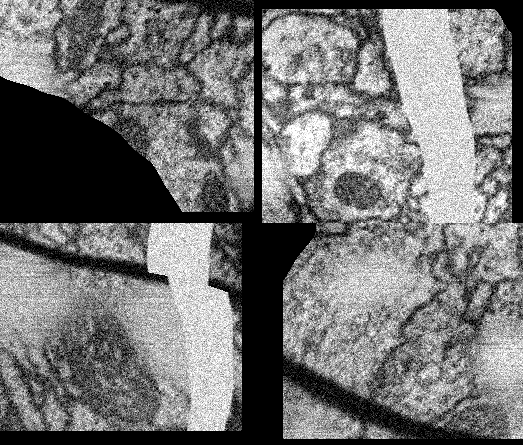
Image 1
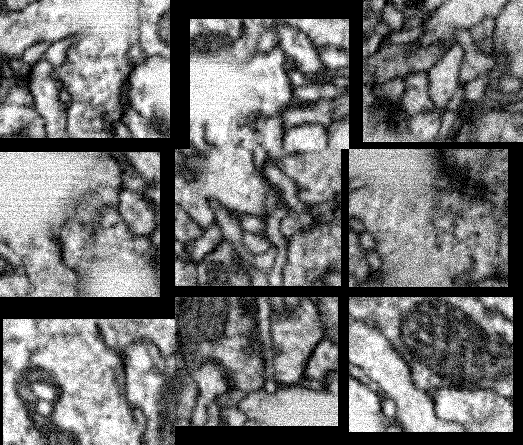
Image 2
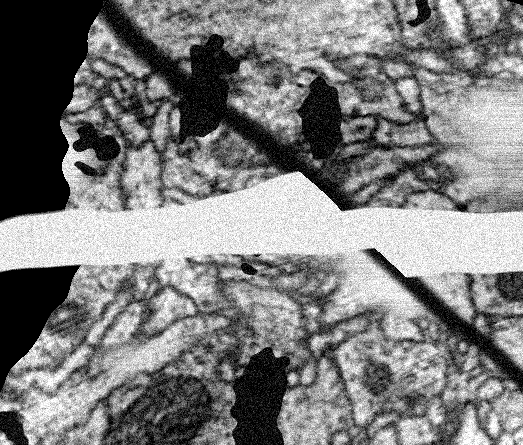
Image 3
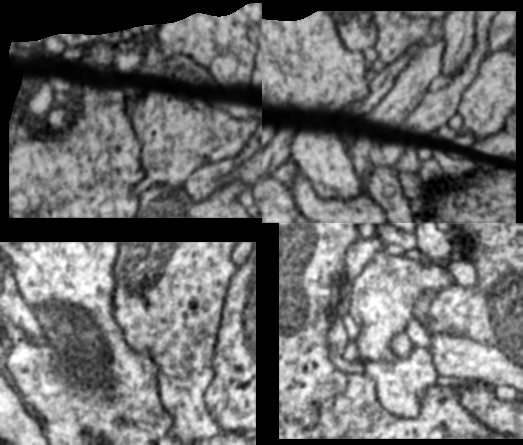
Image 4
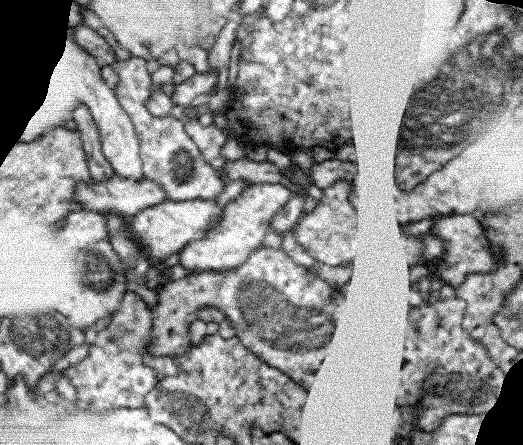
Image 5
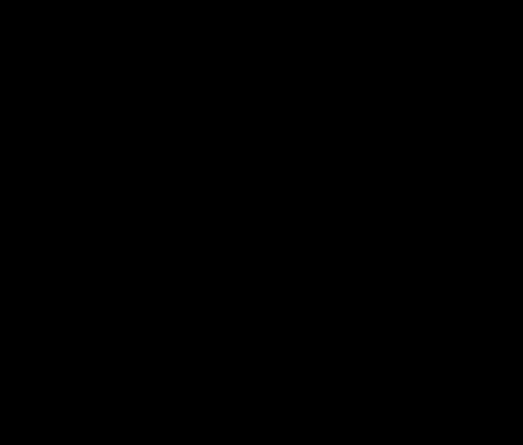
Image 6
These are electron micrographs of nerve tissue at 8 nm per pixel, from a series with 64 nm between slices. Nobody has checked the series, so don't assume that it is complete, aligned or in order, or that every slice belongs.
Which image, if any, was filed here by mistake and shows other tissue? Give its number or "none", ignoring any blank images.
none

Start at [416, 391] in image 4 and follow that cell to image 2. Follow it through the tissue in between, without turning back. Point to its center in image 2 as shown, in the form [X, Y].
[294, 336]

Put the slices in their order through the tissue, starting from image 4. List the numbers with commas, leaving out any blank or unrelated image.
4, 5, 1, 3, 2

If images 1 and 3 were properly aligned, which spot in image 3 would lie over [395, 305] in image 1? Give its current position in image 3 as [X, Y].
[318, 50]

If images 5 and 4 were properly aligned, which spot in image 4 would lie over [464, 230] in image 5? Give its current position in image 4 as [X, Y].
[415, 368]

